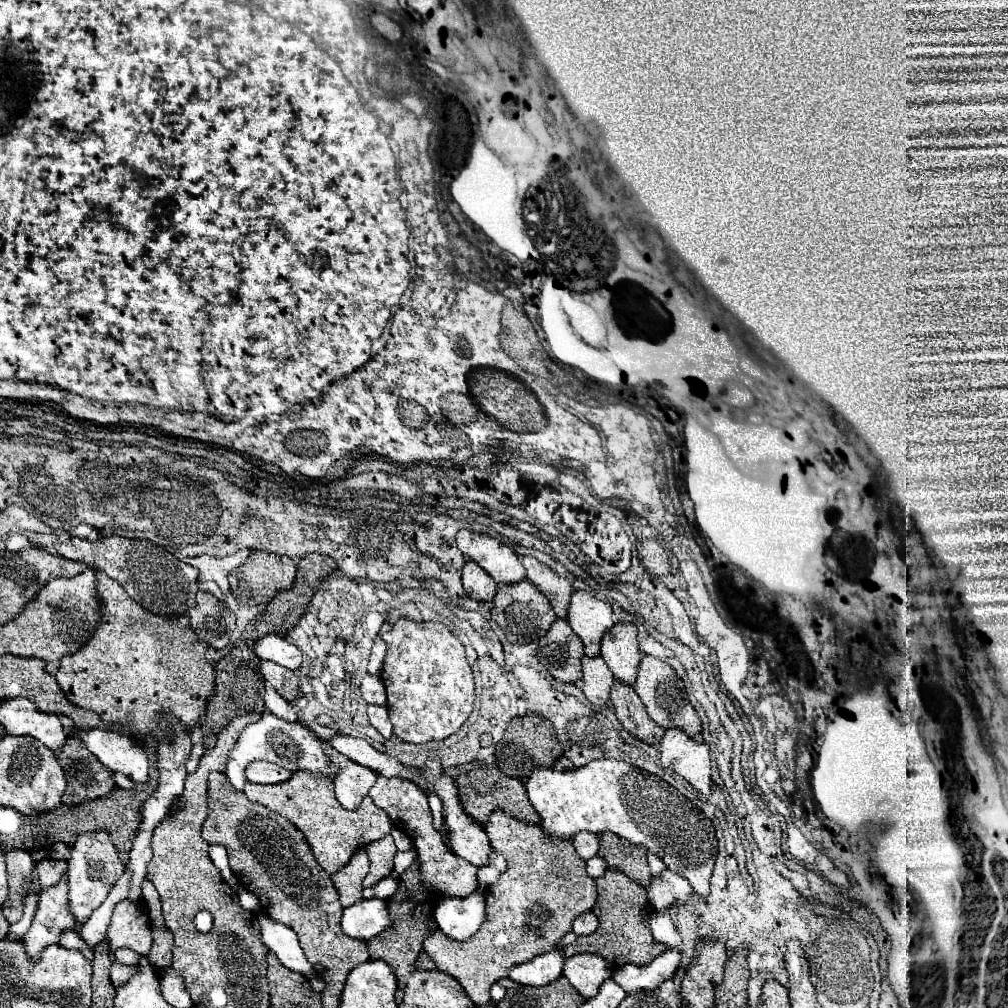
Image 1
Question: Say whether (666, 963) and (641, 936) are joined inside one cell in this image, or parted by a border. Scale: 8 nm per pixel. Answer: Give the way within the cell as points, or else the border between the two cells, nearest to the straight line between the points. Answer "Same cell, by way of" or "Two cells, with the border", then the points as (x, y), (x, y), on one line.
Two cells, with the border (614, 969), (633, 964), (637, 966), (647, 965), (671, 948)

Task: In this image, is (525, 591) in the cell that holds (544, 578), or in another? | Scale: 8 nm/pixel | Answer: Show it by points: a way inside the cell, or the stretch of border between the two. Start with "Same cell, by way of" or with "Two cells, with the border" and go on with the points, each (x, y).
Two cells, with the border (526, 577), (549, 599), (558, 617)

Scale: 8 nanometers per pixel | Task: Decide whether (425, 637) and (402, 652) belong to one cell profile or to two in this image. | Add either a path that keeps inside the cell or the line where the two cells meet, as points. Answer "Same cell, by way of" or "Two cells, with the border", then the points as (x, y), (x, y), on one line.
Same cell, by way of (420, 655)

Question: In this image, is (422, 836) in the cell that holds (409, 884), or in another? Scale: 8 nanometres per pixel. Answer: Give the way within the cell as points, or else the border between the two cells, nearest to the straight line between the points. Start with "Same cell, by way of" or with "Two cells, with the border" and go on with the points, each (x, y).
Two cells, with the border (416, 859), (418, 860), (421, 884), (425, 888), (430, 888), (433, 892), (438, 893), (441, 898)

